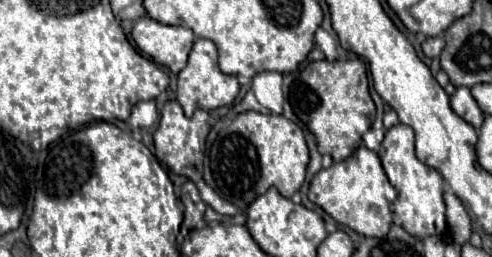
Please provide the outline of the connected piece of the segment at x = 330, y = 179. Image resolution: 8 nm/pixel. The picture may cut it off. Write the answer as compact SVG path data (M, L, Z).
M365 146L357 148L357 152L347 160L333 162L331 168L319 170L309 186L309 200L321 206L333 220L355 230L357 234L375 238L385 238L393 224L393 214L389 208L391 204L387 198L397 198L397 192L387 180L379 156Z

